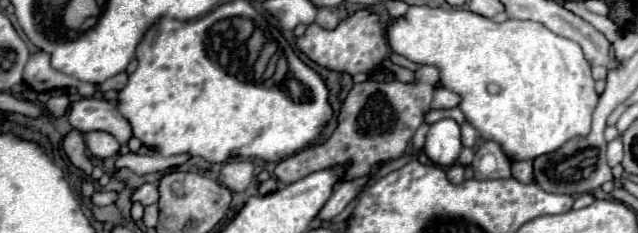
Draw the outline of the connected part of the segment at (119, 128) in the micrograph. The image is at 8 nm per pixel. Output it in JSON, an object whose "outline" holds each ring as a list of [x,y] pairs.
{"outline":[[[81,99],[69,109],[69,123],[73,129],[89,133],[89,131],[105,131],[111,133],[121,145],[133,137],[129,121],[105,99]]]}

